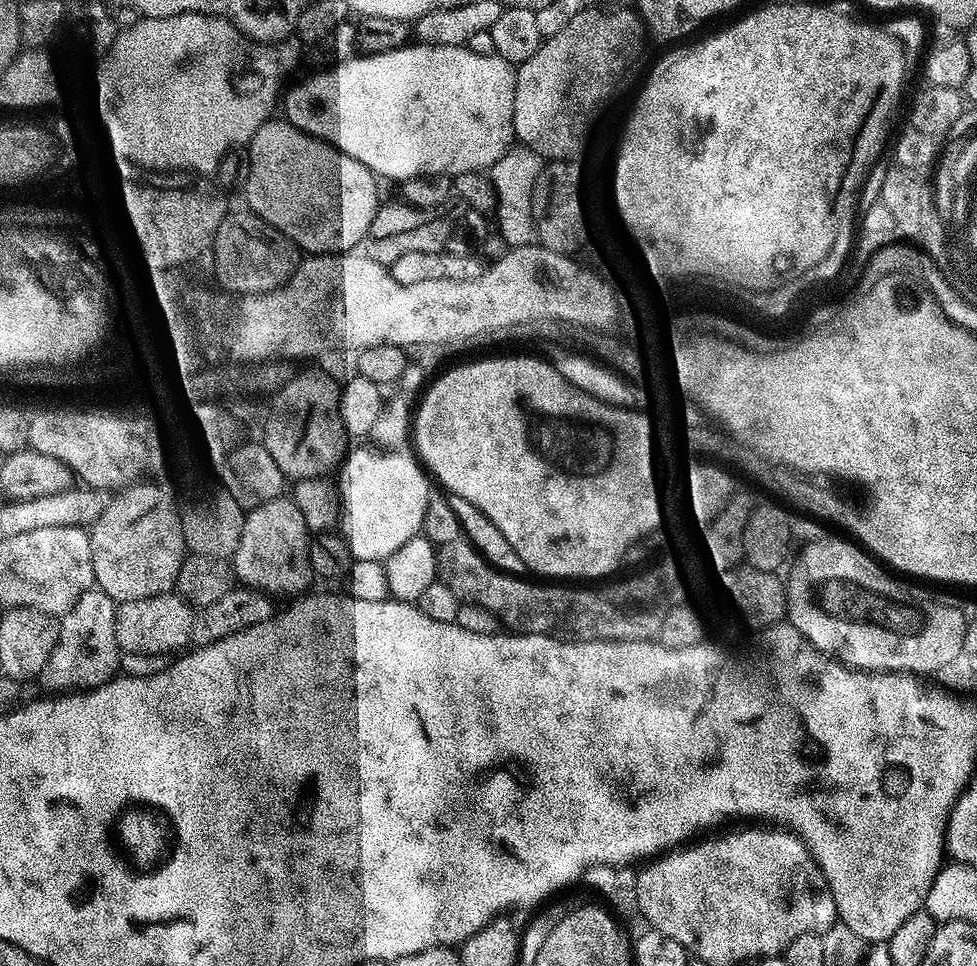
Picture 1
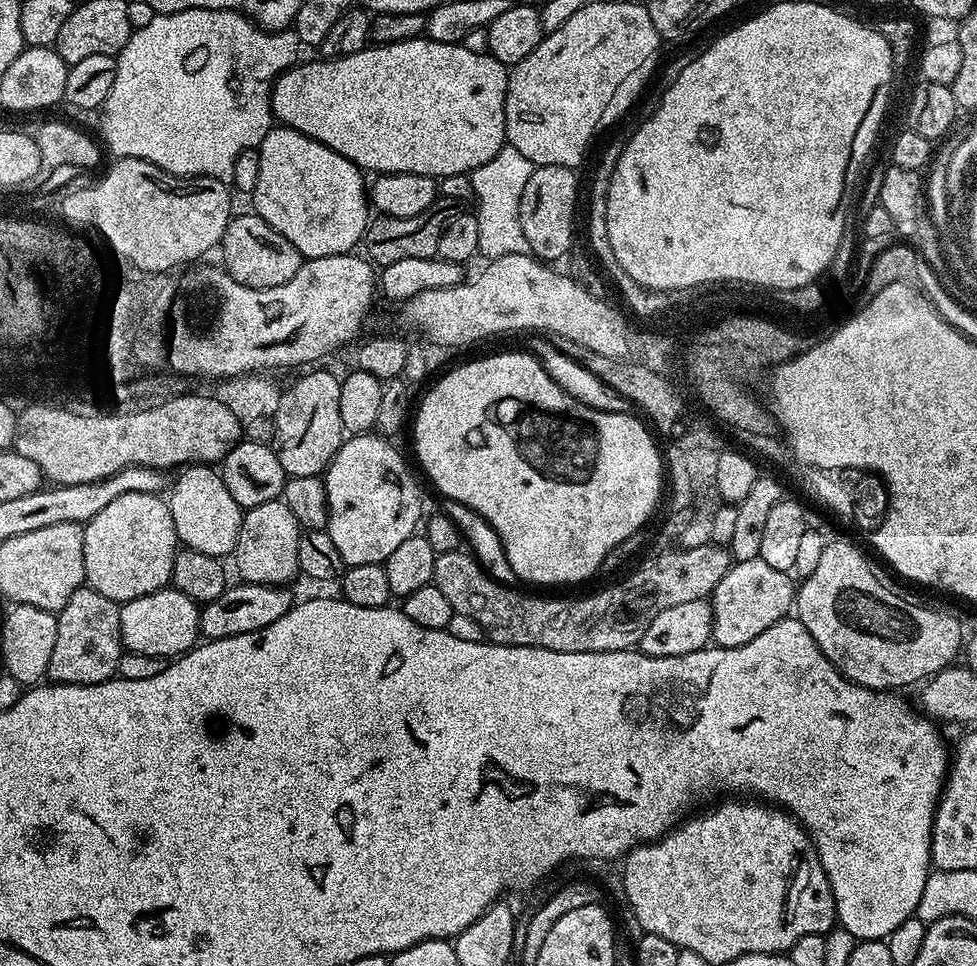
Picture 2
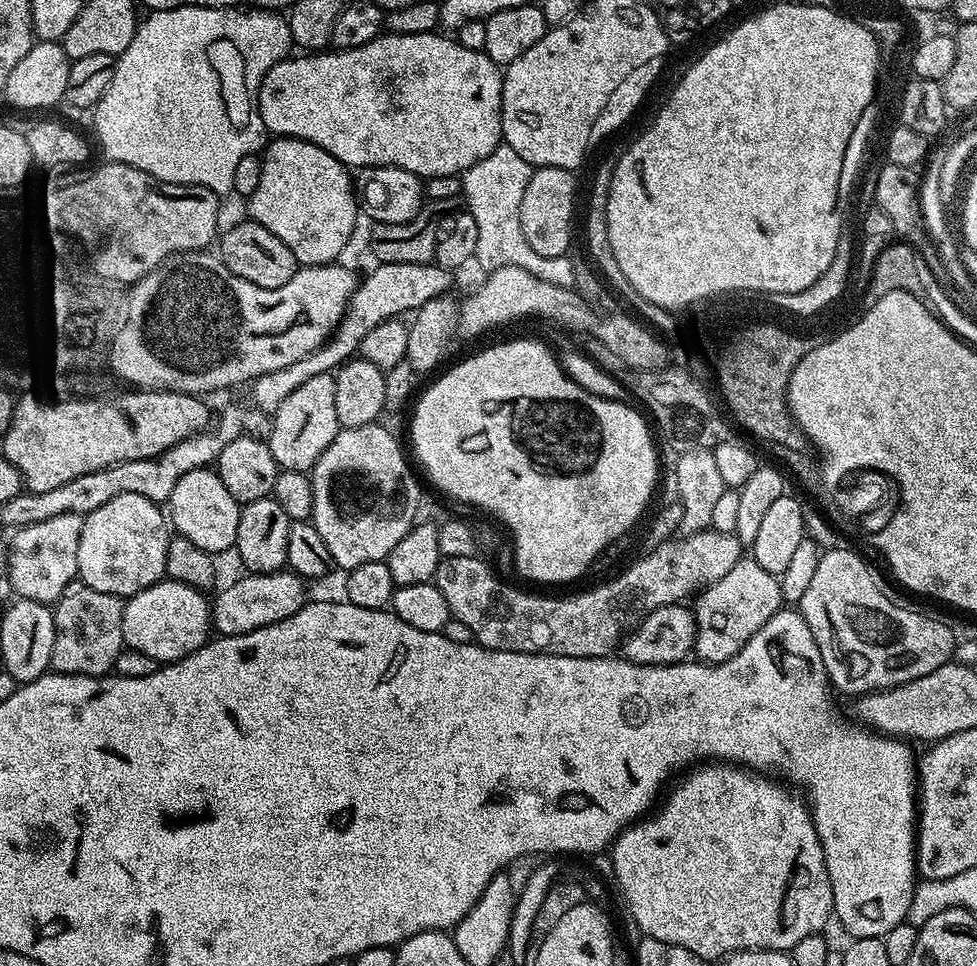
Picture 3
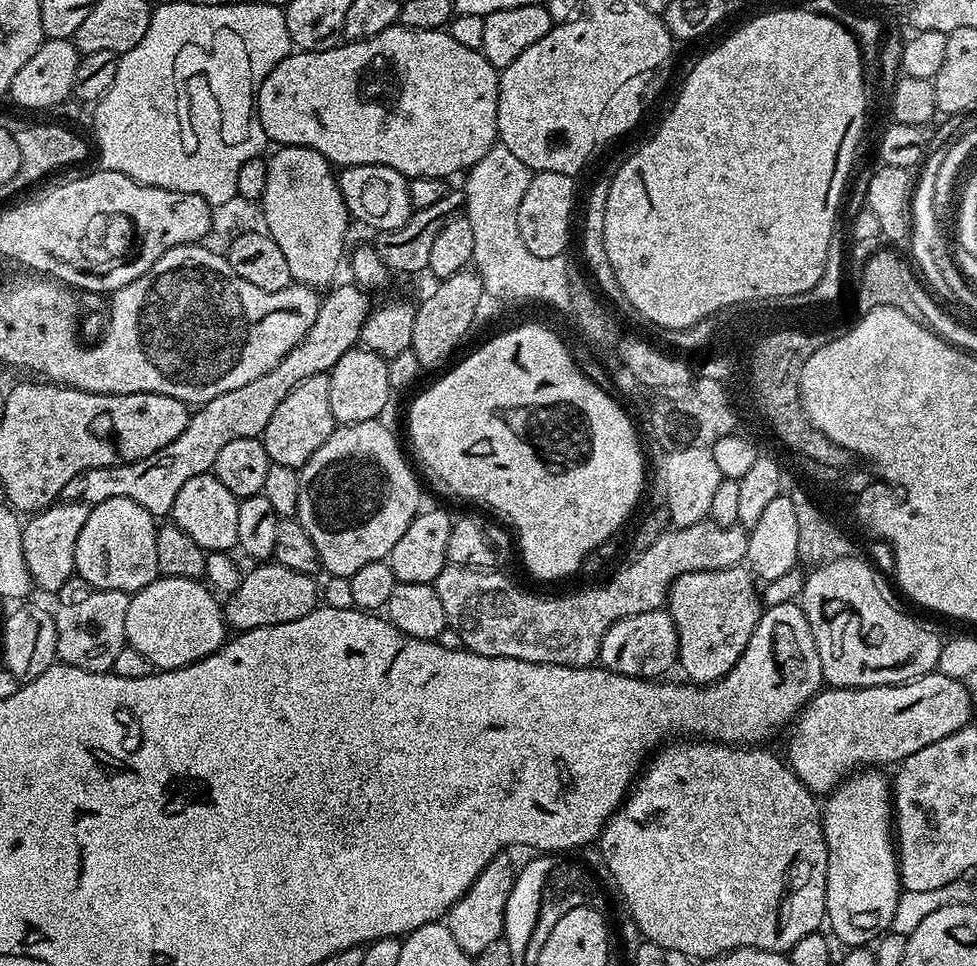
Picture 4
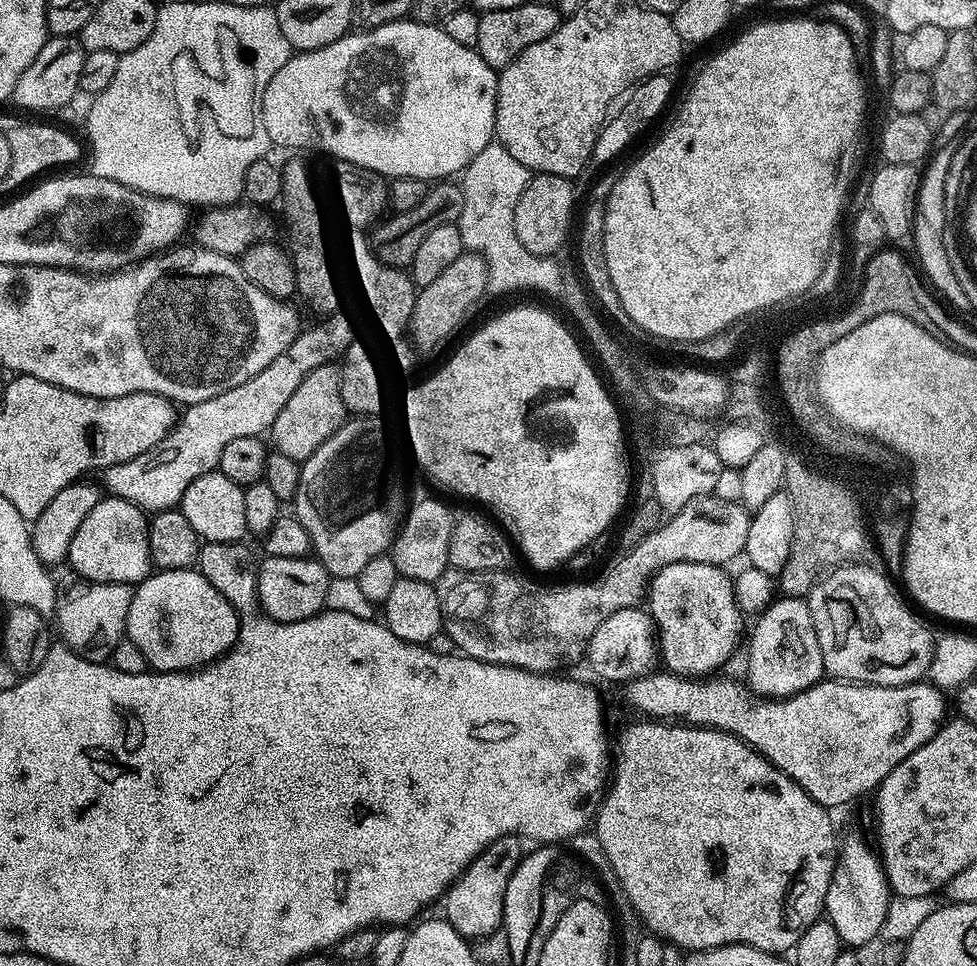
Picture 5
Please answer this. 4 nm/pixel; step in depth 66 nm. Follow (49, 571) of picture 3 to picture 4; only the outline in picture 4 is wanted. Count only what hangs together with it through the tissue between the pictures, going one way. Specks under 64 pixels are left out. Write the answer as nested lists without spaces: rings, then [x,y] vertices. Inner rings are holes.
[[[56,502],[45,508],[48,509],[21,527],[22,554],[33,585],[44,592],[56,592],[68,579],[73,579],[76,571],[74,546],[78,542],[78,534],[82,534],[89,505],[79,502]]]

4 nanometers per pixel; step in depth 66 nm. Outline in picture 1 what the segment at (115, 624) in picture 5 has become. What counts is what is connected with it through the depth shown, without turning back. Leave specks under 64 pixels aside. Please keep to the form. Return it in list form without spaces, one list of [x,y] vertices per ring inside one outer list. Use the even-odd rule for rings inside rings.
[[[95,586],[82,594],[82,598],[78,598],[78,602],[59,617],[58,642],[54,646],[54,654],[50,654],[46,666],[40,671],[38,684],[49,688],[52,694],[71,694],[87,692],[113,679],[122,655],[114,634],[117,607],[117,601]]]

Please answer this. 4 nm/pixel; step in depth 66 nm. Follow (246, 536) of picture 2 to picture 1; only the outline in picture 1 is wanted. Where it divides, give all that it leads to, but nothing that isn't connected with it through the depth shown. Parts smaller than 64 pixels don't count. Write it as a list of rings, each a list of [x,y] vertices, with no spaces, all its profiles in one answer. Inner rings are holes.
[[[291,498],[271,500],[251,509],[244,517],[236,553],[230,558],[235,579],[243,587],[253,588],[269,598],[296,598],[307,593],[311,589],[308,587],[314,583],[308,561],[309,539],[310,533],[302,518],[302,510],[298,510]]]

